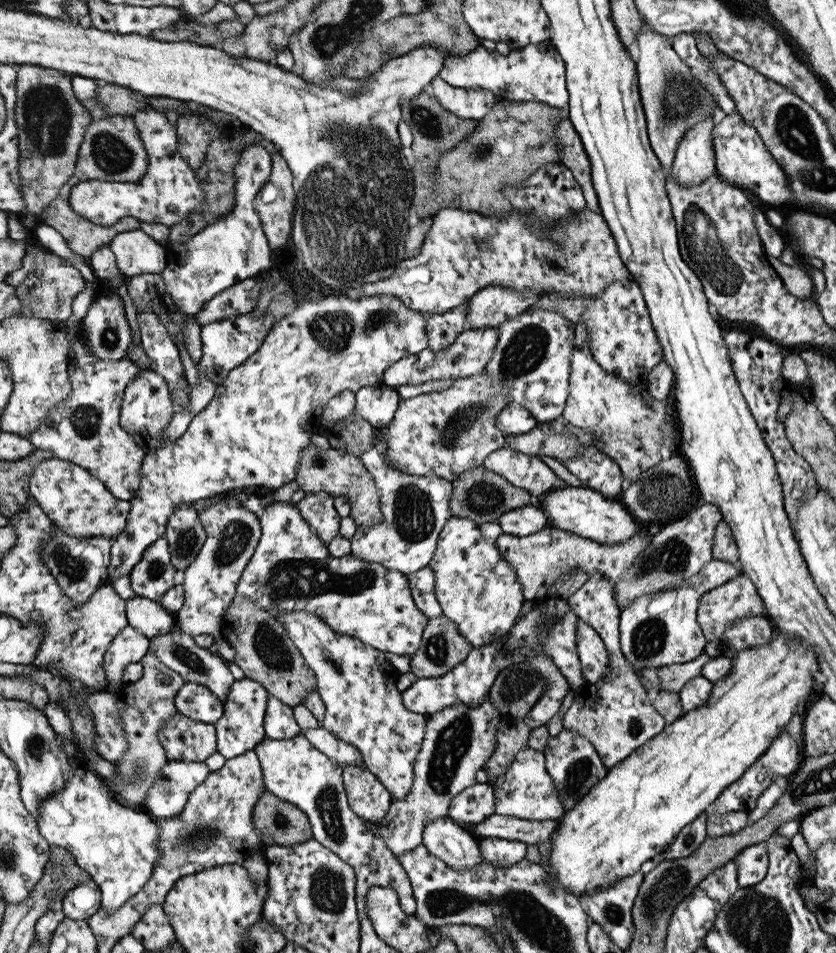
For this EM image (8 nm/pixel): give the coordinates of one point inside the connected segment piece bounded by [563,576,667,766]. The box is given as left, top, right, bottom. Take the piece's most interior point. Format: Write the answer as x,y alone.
617,716

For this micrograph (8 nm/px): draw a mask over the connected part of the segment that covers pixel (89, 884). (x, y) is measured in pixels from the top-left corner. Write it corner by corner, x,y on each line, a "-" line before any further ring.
83,880
69,892
65,892
63,898
63,914
69,920
89,920
97,910
101,910
101,890
95,880

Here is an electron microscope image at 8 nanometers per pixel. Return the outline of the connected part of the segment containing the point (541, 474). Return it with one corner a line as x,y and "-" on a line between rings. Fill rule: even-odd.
507,446
489,454
489,458
485,458
483,466
487,470
503,476
515,488
527,490
533,496
535,506
543,494
565,486
565,482
561,482
553,474
553,470
541,462
541,458
509,450

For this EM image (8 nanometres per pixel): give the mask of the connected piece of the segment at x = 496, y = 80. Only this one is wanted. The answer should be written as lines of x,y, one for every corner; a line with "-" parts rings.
551,40
539,44
527,44
515,48
511,54
503,56
485,50
481,44
467,52
465,56
445,56
445,64
439,70
439,78
455,88
485,88
491,90
499,100
509,102
543,102
551,108
567,108
569,92
565,84
565,62
551,44

